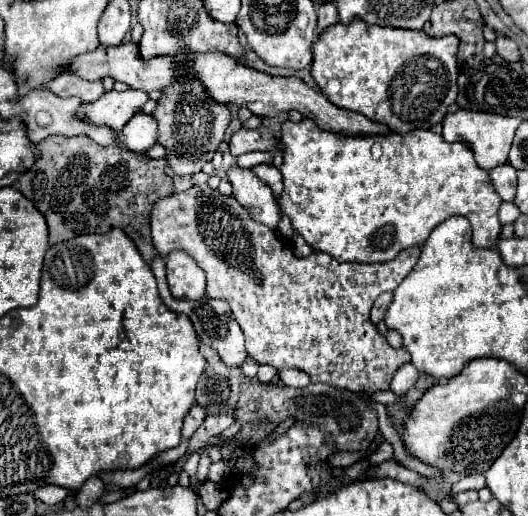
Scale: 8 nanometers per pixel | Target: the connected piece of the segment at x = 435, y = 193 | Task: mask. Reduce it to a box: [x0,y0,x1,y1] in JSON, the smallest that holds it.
[280,118,500,262]

